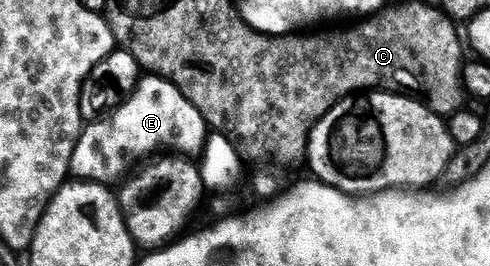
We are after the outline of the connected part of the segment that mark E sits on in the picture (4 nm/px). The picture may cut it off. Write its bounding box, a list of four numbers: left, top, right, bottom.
[70,76,210,183]

